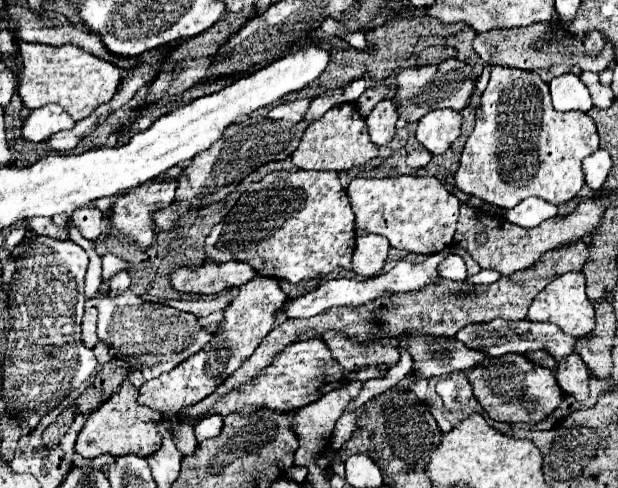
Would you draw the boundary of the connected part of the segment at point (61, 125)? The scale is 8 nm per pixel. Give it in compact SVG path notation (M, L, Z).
M48 104L38 110L32 110L28 120L22 124L22 136L30 142L44 142L50 138L54 132L68 130L76 122L72 120L70 114L64 112L62 106L58 104Z

